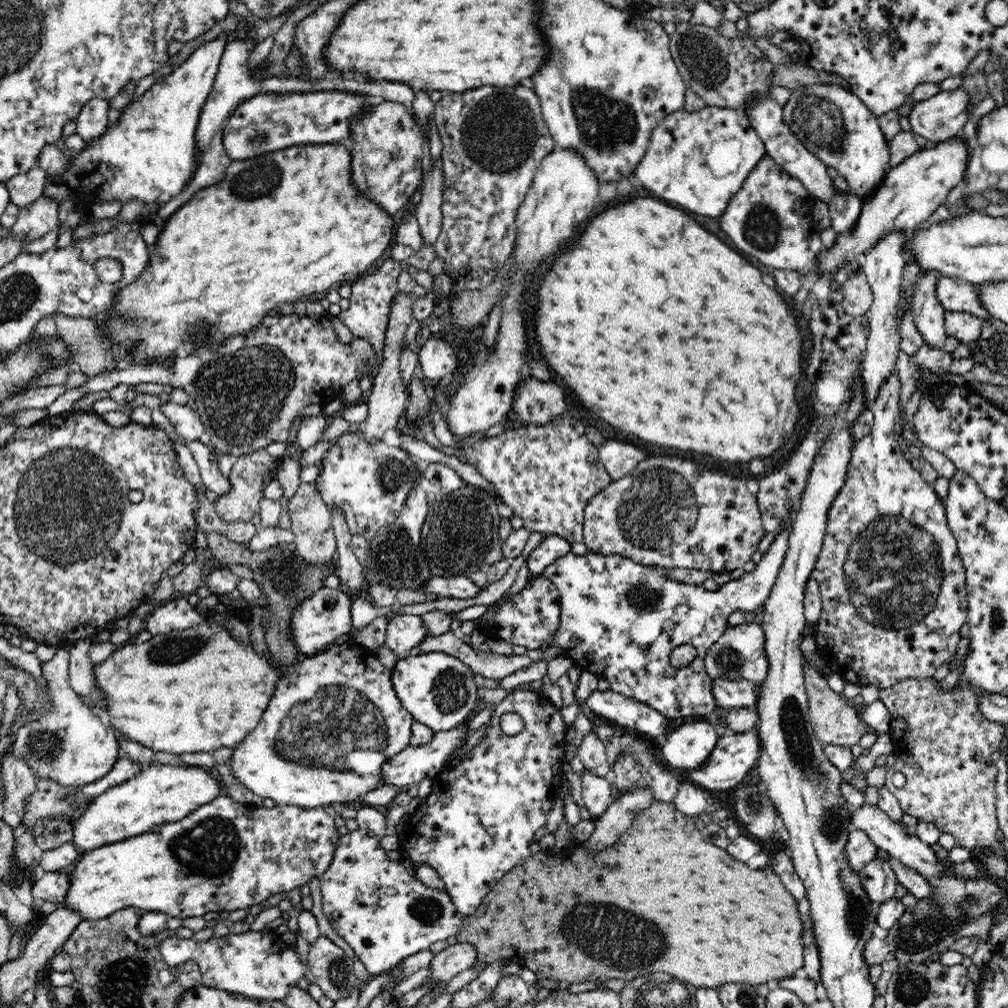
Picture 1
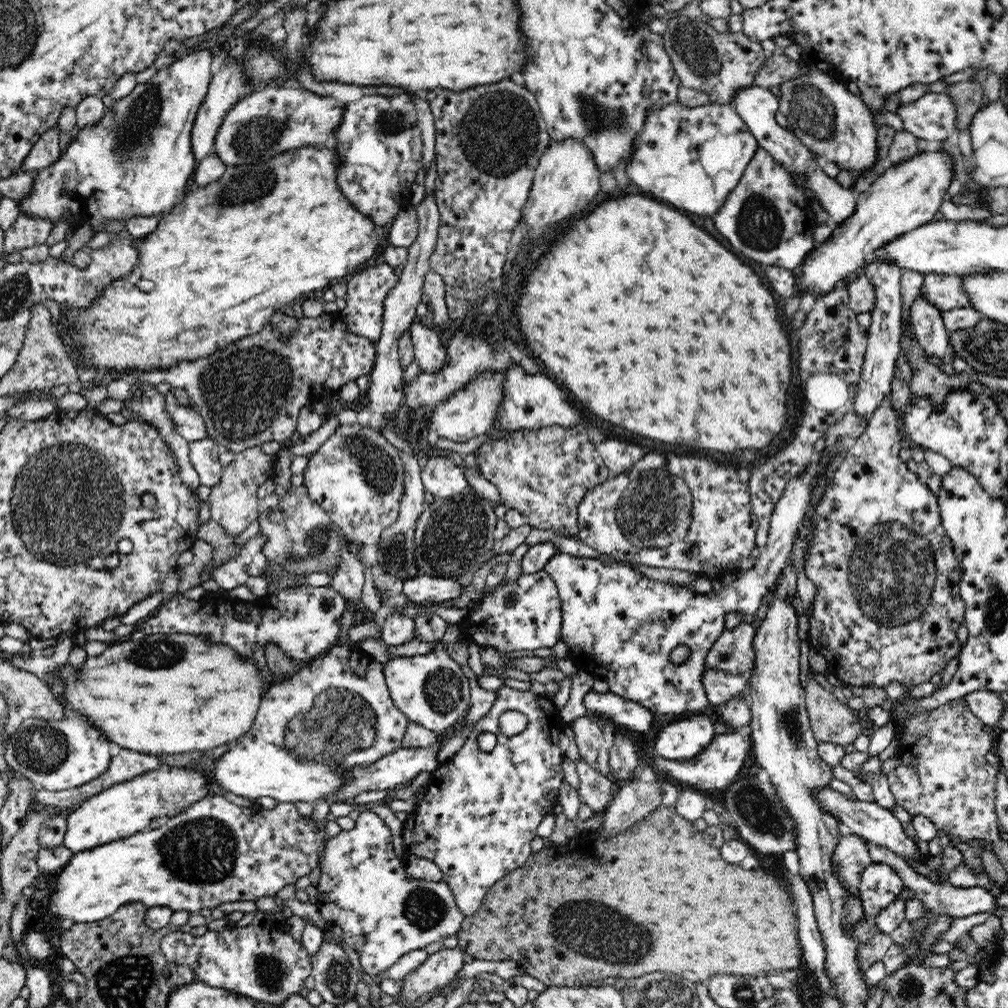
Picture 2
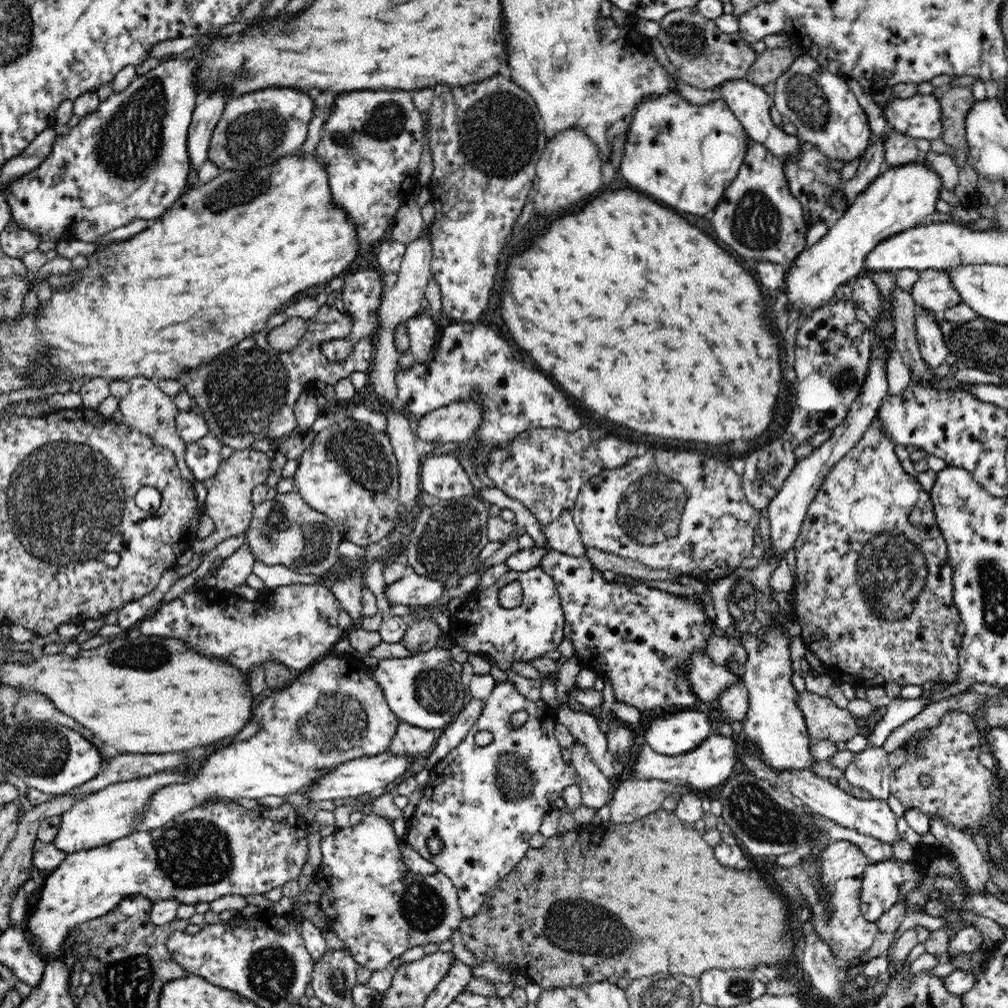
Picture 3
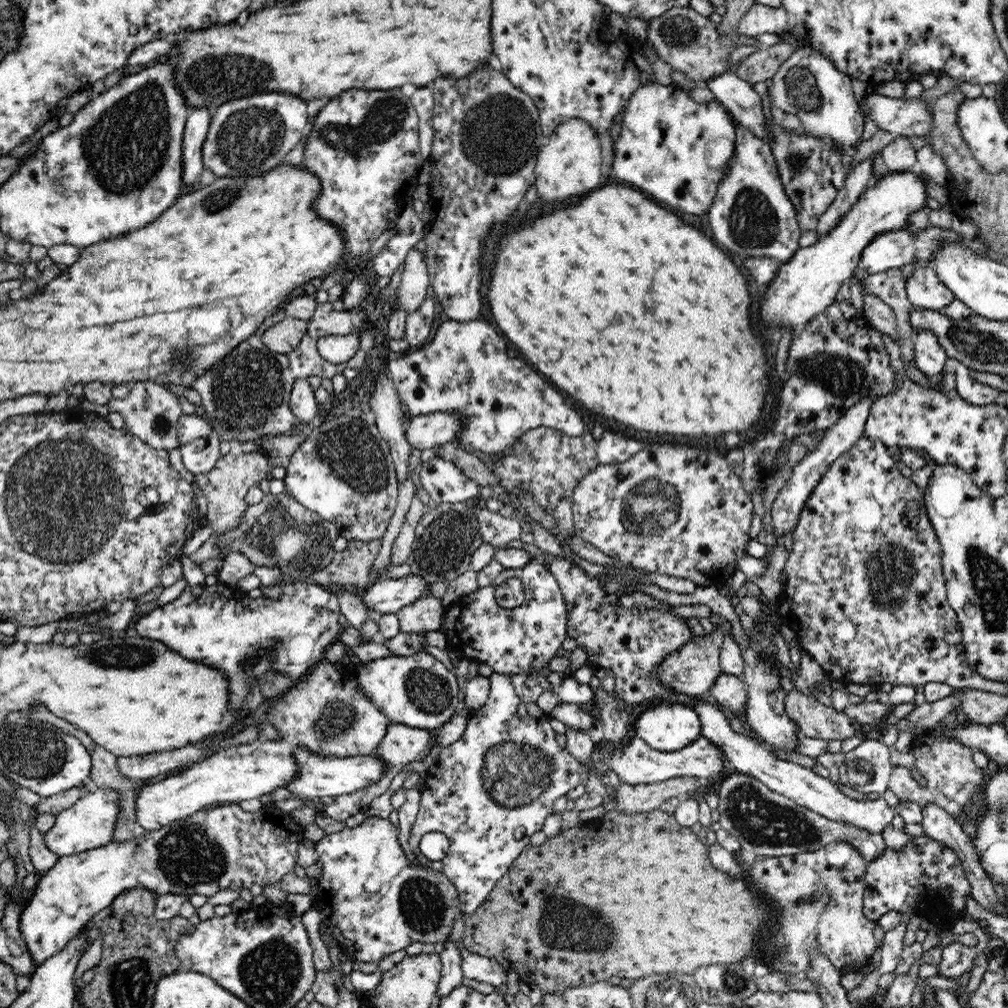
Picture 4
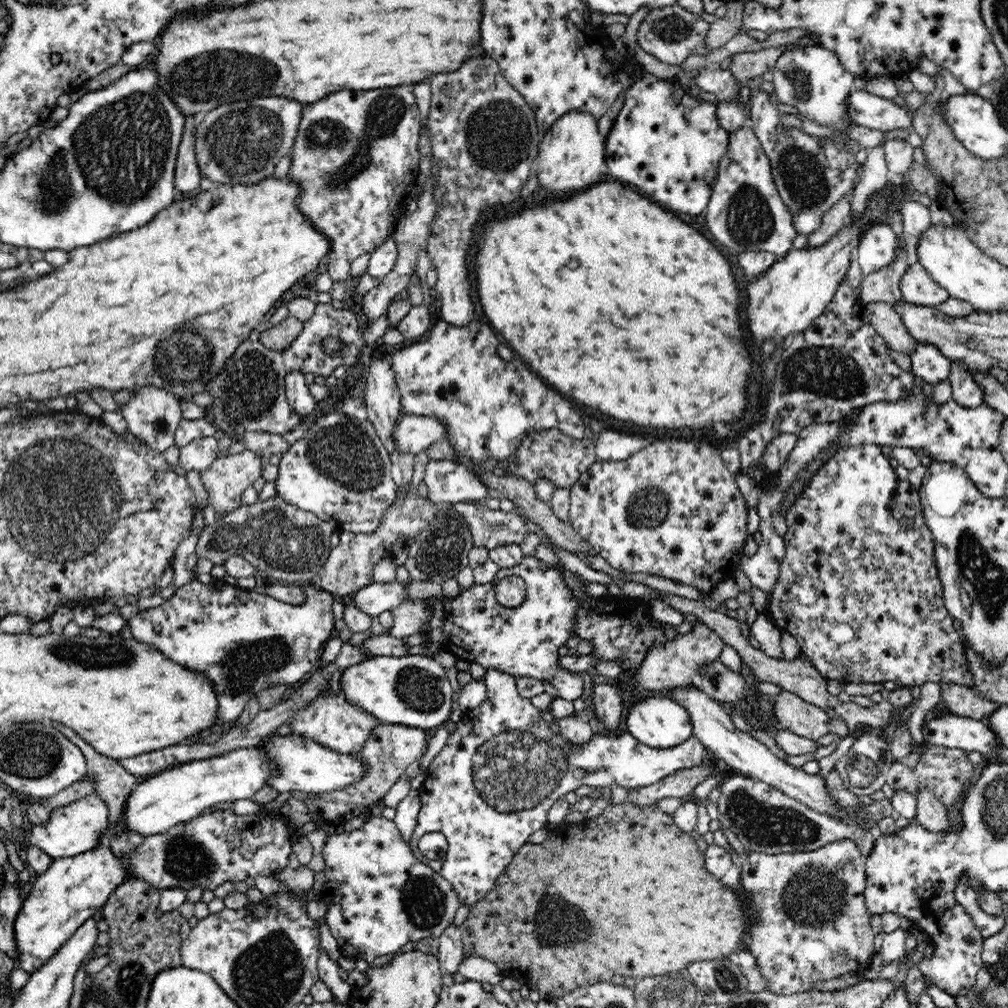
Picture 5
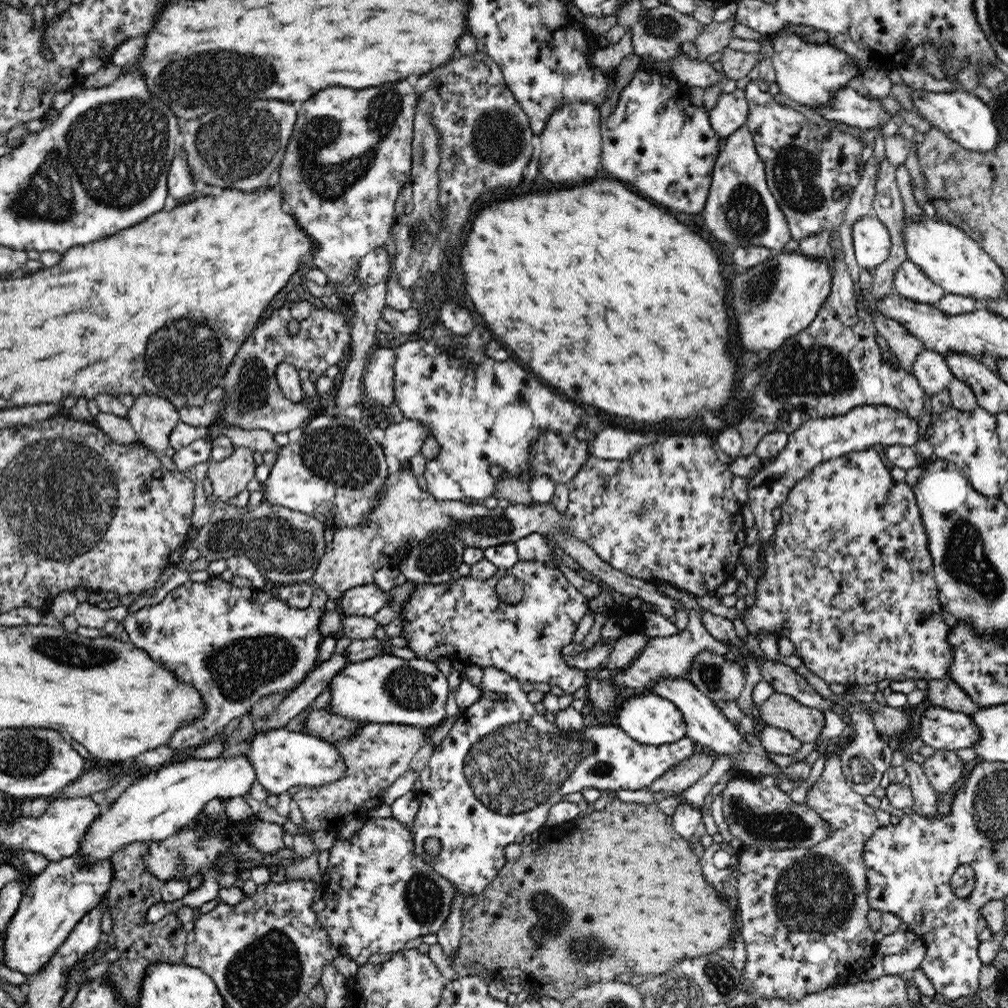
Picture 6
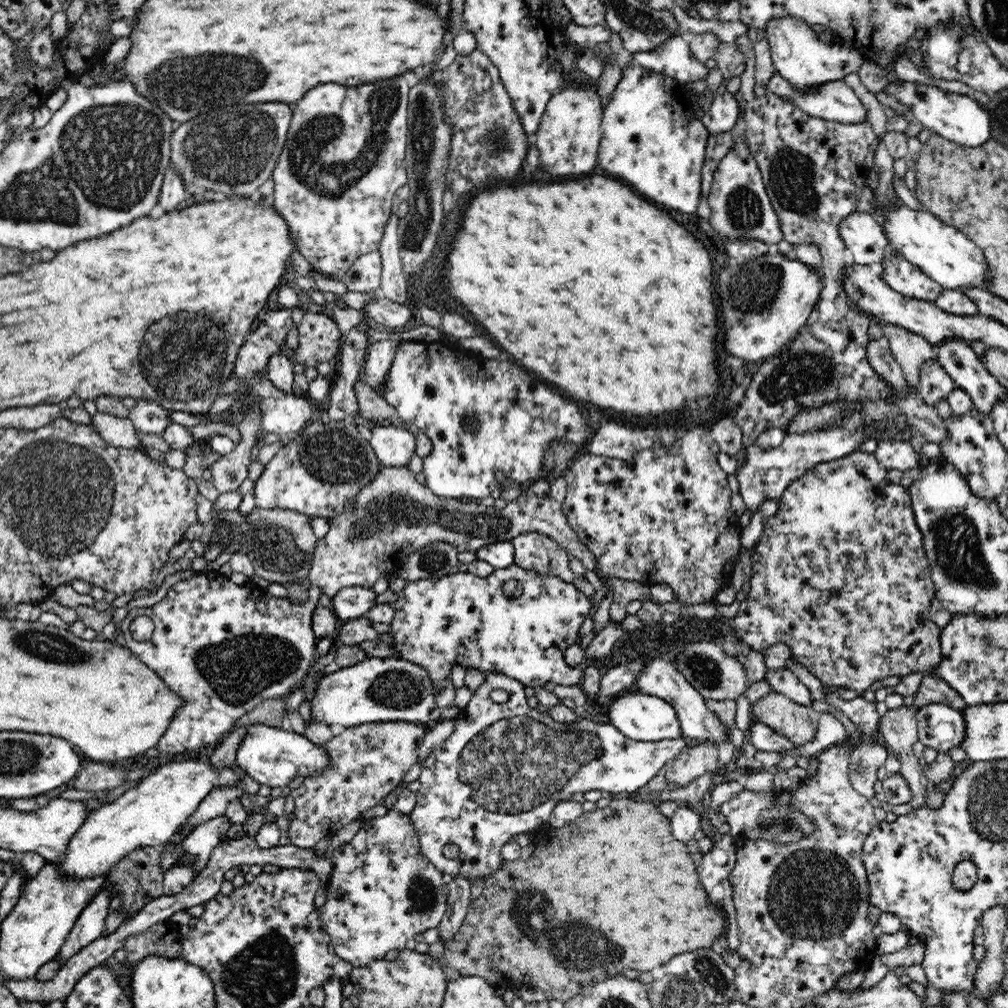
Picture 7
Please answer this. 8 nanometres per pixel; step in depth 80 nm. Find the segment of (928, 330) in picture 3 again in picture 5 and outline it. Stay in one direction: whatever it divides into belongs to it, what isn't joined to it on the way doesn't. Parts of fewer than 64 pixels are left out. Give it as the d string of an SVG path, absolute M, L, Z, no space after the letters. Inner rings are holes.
M918 343L910 357L911 372L925 384L936 386L949 378L952 361L938 347Z

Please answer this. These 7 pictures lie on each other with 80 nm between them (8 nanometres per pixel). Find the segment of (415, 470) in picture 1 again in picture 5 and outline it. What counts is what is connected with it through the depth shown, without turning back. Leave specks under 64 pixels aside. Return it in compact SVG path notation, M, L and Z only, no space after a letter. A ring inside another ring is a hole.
M330 414L330 416L322 416L318 418L316 422L312 422L309 425L308 430L304 431L304 437L296 440L294 443L289 444L288 450L281 454L281 459L278 464L278 474L274 480L275 483L275 496L278 496L286 503L292 504L300 510L314 513L320 520L330 523L334 529L338 532L348 531L354 534L371 534L375 532L380 524L380 518L384 514L384 510L394 502L396 498L396 484L392 479L392 472L390 471L390 458L388 457L388 450L384 446L384 443L380 440L377 435L376 429L372 428L371 422L358 422L356 418L346 418L342 414Z

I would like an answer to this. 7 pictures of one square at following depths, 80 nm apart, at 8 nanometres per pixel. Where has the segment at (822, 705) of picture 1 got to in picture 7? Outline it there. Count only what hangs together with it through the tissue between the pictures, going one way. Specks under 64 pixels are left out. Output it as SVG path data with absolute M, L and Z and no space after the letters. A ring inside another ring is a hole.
M770 690L751 705L751 717L770 727L774 733L800 747L817 734L820 713L808 705L798 704L780 692Z

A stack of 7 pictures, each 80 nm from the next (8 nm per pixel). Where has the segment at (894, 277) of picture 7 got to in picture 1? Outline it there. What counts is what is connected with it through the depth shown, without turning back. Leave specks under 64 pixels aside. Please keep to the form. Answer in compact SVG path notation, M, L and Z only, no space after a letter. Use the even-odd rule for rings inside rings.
M938 277L936 297L948 312L969 312L980 319L991 318L991 315L980 305L979 294L975 286L956 277Z

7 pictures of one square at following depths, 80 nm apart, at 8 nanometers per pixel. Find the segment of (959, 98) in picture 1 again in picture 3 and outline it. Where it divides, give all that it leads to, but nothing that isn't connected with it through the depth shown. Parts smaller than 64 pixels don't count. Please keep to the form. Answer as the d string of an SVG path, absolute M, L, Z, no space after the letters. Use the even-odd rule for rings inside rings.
M916 94L910 98L894 98L880 106L890 131L912 138L937 140L942 134L940 103L931 94Z

